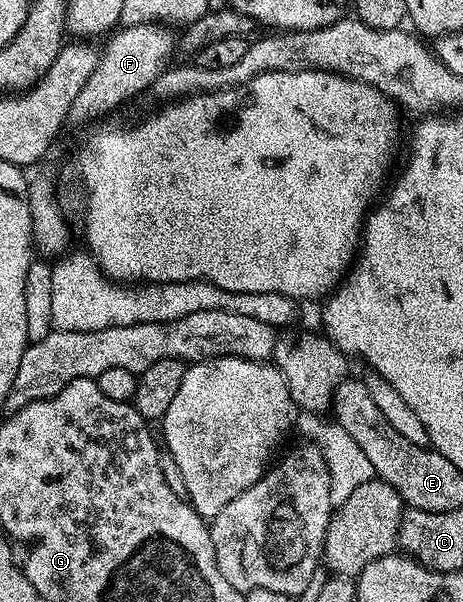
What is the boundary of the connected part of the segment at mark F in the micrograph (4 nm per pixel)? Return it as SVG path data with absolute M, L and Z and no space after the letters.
M156 22L115 29L105 39L106 47L101 47L96 68L92 76L88 76L88 84L84 84L84 88L80 88L80 96L72 100L69 117L73 121L75 119L78 122L86 122L89 118L120 105L141 90L149 91L156 76L167 69L171 61L170 53L176 50L176 34L170 30L173 29L169 25Z

